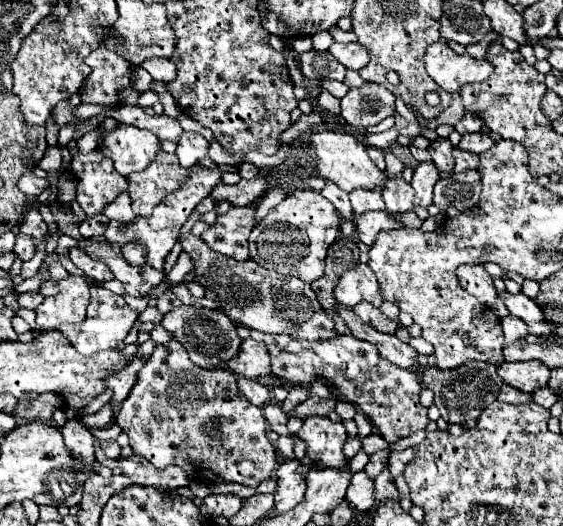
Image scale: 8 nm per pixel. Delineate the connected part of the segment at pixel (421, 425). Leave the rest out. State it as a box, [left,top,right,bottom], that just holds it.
[252,330,428,442]

